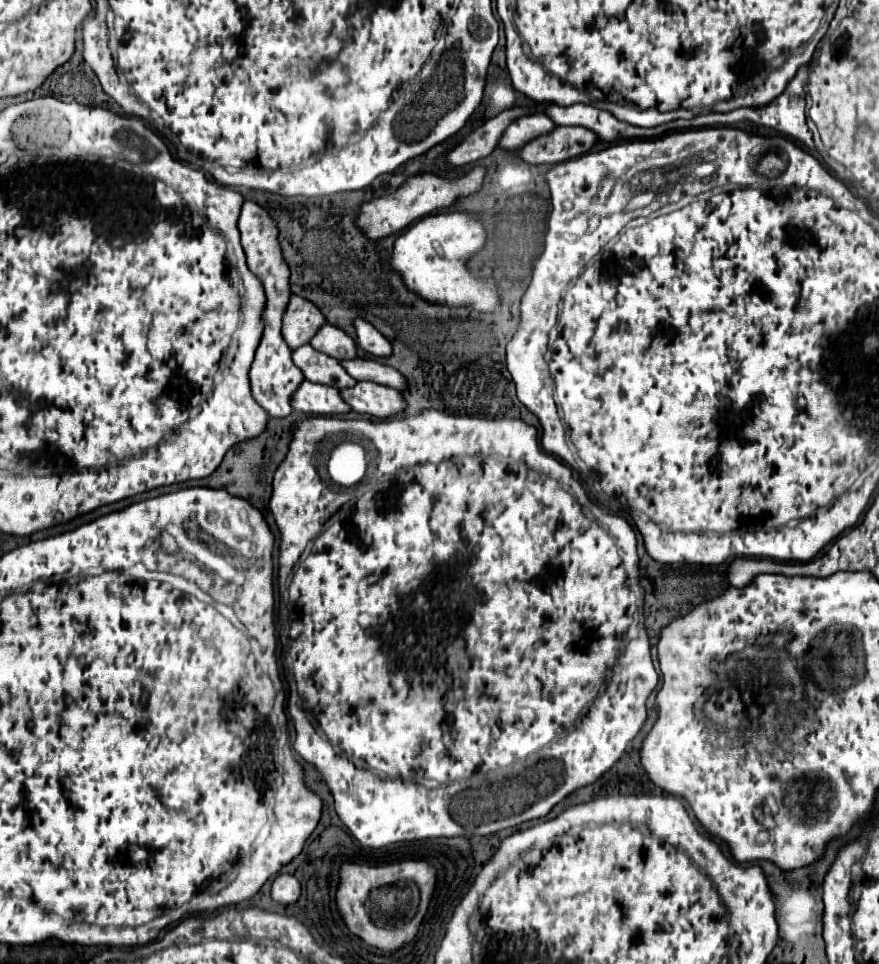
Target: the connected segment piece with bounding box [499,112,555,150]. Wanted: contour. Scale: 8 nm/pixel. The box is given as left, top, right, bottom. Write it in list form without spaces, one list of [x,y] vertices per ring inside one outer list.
[[[543,112],[519,116],[511,122],[511,126],[507,126],[503,136],[499,138],[499,148],[517,150],[517,148],[525,146],[527,140],[533,140],[545,132],[551,132],[553,128],[555,126],[551,126],[551,120],[543,118]]]

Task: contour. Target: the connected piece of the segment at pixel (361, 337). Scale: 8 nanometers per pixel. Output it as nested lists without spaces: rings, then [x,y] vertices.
[[[353,318],[353,328],[357,334],[357,346],[373,356],[387,356],[391,354],[391,344],[363,318]]]

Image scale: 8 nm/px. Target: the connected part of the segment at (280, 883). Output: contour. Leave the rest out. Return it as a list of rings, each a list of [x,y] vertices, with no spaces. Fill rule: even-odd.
[[[279,874],[271,886],[271,898],[279,904],[293,904],[301,896],[301,884],[293,874]]]

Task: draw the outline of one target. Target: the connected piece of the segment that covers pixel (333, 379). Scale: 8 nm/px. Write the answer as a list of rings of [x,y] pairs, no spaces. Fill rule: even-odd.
[[[309,344],[293,350],[293,362],[303,372],[305,380],[309,380],[309,382],[321,382],[321,384],[327,384],[333,388],[351,386],[351,382],[355,382],[343,370],[343,366],[339,366],[337,360],[333,360],[331,356],[327,356],[323,352],[317,352]]]

